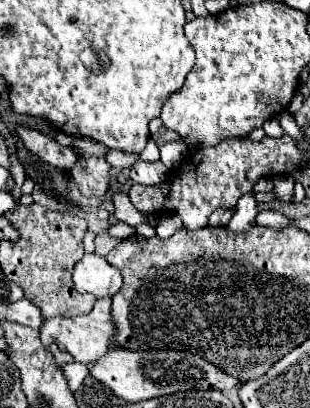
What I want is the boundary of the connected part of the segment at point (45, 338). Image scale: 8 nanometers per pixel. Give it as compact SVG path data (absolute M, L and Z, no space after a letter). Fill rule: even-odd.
M99 298L93 306L93 310L85 316L77 318L49 318L41 330L41 342L49 348L51 344L57 344L65 348L77 362L93 362L99 356L103 356L109 346L111 338L115 336L115 322L111 318L111 298Z

